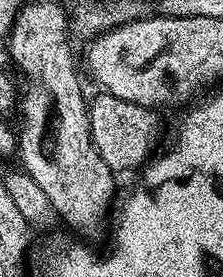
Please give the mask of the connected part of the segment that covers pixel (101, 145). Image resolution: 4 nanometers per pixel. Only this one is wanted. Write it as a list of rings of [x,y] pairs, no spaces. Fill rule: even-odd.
[[[100,92],[99,98],[89,105],[91,138],[105,163],[112,171],[139,169],[151,157],[159,141],[159,116],[154,109],[146,109],[137,103],[117,99],[117,95]]]

